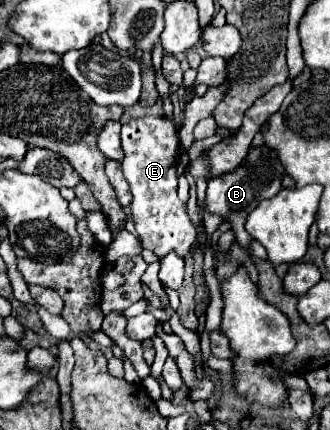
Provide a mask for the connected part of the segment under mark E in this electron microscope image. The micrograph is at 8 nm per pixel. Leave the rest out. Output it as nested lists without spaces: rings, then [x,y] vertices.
[[[132,118],[122,126],[122,170],[132,192],[132,216],[136,222],[136,232],[144,248],[152,250],[158,258],[168,252],[186,256],[196,240],[196,230],[186,214],[186,204],[178,198],[178,136],[174,124],[168,118]]]

